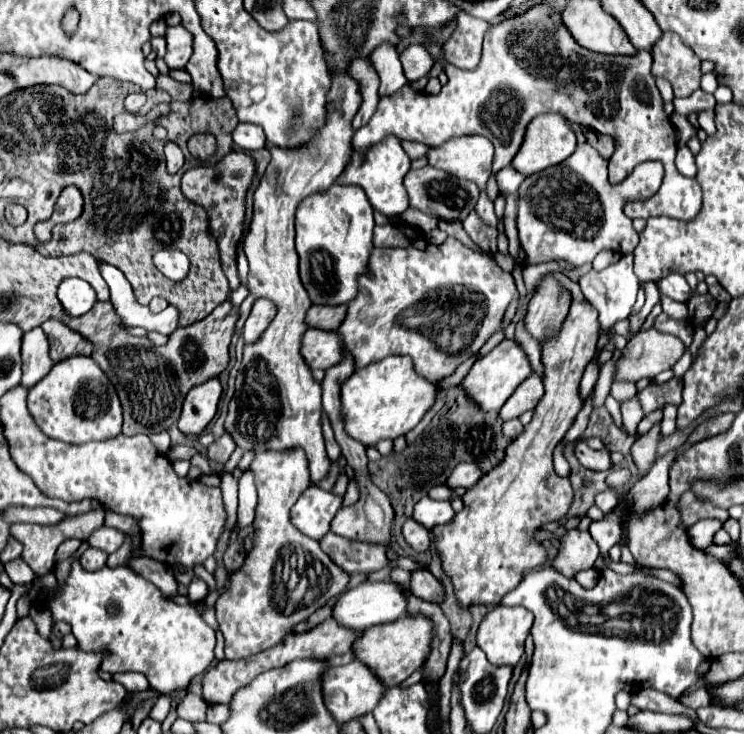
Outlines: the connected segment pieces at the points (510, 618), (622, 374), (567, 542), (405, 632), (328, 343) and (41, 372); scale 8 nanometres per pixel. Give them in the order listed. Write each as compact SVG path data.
M494 607L494 611L490 611L476 633L476 643L478 647L486 653L488 661L492 665L516 665L520 661L520 657L524 655L524 641L530 635L534 623L534 615L524 609L524 607Z
M656 329L638 331L622 349L622 357L616 359L614 381L640 381L644 377L656 377L658 373L672 369L672 365L684 355L684 343Z
M570 529L560 539L560 549L552 559L552 567L566 577L572 577L584 569L592 569L598 559L598 545L588 531Z
M404 615L388 625L374 625L356 637L352 643L352 653L358 661L364 661L370 671L388 687L400 685L406 677L410 677L424 661L430 649L430 631L432 623L422 615Z
M310 327L302 335L300 353L310 369L328 369L328 365L340 361L340 349L344 349L344 343L334 331Z
M40 327L24 333L22 337L22 381L20 385L36 385L50 369L52 361L48 357L48 339Z

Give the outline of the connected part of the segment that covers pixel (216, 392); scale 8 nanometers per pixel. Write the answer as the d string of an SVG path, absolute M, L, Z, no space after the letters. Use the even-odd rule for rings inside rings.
M216 377L204 381L202 385L192 387L184 399L176 427L186 435L200 435L216 415L220 393L222 393L222 385Z

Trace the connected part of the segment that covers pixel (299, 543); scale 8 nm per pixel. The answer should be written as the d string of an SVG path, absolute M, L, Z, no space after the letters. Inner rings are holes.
M300 449L256 453L248 471L258 489L252 549L242 567L232 573L229 589L218 598L214 607L224 637L224 655L229 660L244 659L276 645L292 631L292 625L304 621L316 609L344 593L350 579L348 573L330 561L318 541L300 533L290 521L290 509L310 485L304 453L300 453ZM290 579L298 579L294 589L290 589Z

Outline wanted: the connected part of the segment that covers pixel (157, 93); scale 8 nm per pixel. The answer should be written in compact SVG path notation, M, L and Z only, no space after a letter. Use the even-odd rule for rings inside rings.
M150 89L150 91L146 91L146 97L148 97L148 101L146 101L146 105L140 109L140 115L146 115L146 113L150 111L150 107L154 107L156 103L170 101L170 95L168 95L166 91L160 91L160 89Z

